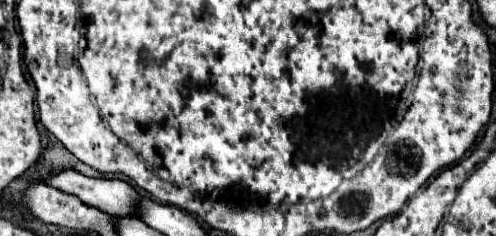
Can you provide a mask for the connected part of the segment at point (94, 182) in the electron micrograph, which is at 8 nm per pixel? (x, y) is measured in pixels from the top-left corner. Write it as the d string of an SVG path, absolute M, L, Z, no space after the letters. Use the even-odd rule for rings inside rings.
M64 168L60 172L50 172L44 178L44 184L78 196L90 208L98 208L110 216L136 216L138 194L124 180L90 178L72 168Z

